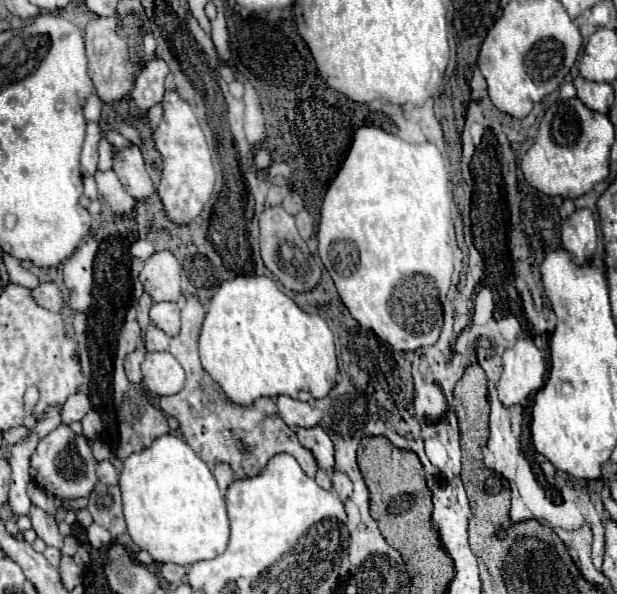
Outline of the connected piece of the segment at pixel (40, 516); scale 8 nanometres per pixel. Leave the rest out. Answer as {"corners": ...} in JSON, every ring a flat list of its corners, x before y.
{"corners":[[32,505,30,519,32,519,32,527,34,527,36,535,40,539,44,539,46,545,52,545,56,549,62,547,62,535,58,533,58,525,56,525,56,519,52,515,48,515,44,509]]}

